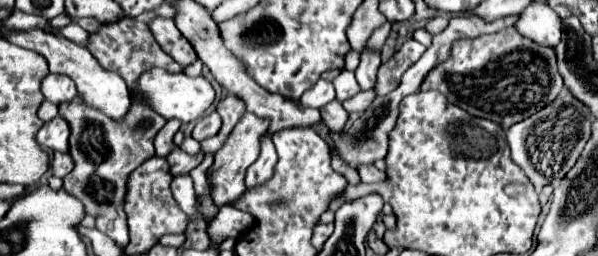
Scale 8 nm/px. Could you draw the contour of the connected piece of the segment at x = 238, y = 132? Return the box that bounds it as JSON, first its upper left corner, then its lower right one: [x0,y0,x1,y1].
[207,111,269,207]

